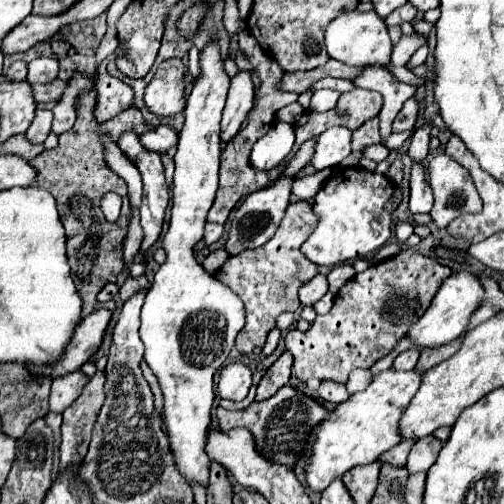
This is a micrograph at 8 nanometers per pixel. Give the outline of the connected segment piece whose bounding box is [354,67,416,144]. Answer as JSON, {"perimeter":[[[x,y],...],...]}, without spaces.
{"perimeter":[[[366,67],[366,71],[354,79],[356,87],[378,91],[384,97],[384,107],[380,115],[379,132],[382,144],[392,133],[392,123],[396,113],[402,109],[404,101],[410,99],[416,87],[400,83],[388,69],[384,67]]]}

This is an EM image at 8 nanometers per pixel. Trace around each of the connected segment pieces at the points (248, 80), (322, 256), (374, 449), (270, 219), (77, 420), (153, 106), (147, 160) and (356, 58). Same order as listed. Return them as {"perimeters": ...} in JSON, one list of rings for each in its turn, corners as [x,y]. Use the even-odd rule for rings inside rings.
{"perimeters":[[[[238,71],[232,77],[228,101],[222,113],[222,133],[220,133],[222,141],[230,141],[238,133],[242,121],[246,119],[248,111],[252,109],[252,103],[254,103],[252,75],[246,71]]],[[[346,167],[336,171],[314,197],[314,211],[320,221],[308,241],[302,245],[302,253],[316,265],[330,267],[346,263],[358,257],[366,257],[372,251],[386,245],[392,235],[392,213],[386,211],[386,203],[394,197],[396,187],[388,177],[372,173],[360,167]]],[[[388,369],[374,377],[368,389],[354,393],[348,401],[340,403],[336,411],[332,411],[318,427],[316,427],[316,443],[312,445],[312,457],[306,467],[308,485],[314,491],[324,491],[334,479],[342,477],[354,465],[364,465],[376,461],[384,451],[392,449],[400,443],[400,417],[410,405],[414,393],[422,383],[422,373],[418,369],[412,371],[396,371]]],[[[280,177],[276,183],[272,183],[266,189],[260,189],[256,193],[250,193],[236,209],[236,215],[232,219],[232,227],[228,233],[228,243],[226,243],[226,251],[230,255],[238,255],[244,249],[254,249],[264,245],[268,239],[272,239],[272,235],[276,233],[286,207],[290,205],[290,195],[292,195],[292,183],[296,181],[296,177]]],[[[98,371],[94,377],[90,377],[80,397],[64,411],[60,469],[66,469],[68,465],[76,463],[80,457],[86,455],[88,431],[94,429],[100,409],[104,405],[104,397],[106,397],[102,375],[104,371]]],[[[182,59],[162,61],[144,91],[144,103],[160,117],[182,113],[186,107],[186,77]]],[[[124,133],[124,137],[120,137],[118,141],[118,147],[130,157],[130,161],[140,169],[142,173],[142,181],[144,181],[144,195],[142,195],[142,207],[140,207],[140,215],[142,215],[142,229],[144,229],[144,239],[142,239],[142,245],[140,245],[140,253],[142,253],[142,265],[148,267],[148,261],[150,261],[150,251],[154,247],[154,243],[158,241],[160,237],[160,231],[162,231],[162,223],[164,223],[164,215],[166,215],[166,207],[170,203],[170,195],[168,195],[168,187],[166,187],[166,181],[164,181],[164,167],[162,167],[162,161],[160,161],[160,153],[152,153],[152,151],[146,151],[138,137],[134,133]]],[[[350,11],[336,17],[326,29],[326,47],[332,59],[338,59],[346,65],[386,65],[390,61],[392,43],[384,19],[380,19],[374,11],[360,13]]]]}

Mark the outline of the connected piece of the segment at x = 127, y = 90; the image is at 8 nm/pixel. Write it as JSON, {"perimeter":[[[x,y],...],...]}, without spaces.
{"perimeter":[[[102,67],[96,77],[96,89],[98,89],[98,109],[96,119],[106,121],[116,117],[120,111],[134,105],[134,89],[120,81],[118,77],[112,77]]]}

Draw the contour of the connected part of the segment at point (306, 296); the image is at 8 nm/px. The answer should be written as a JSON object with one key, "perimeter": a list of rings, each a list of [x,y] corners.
{"perimeter":[[[318,273],[300,287],[300,301],[302,305],[314,305],[326,295],[326,291],[328,291],[328,279],[324,273]]]}

